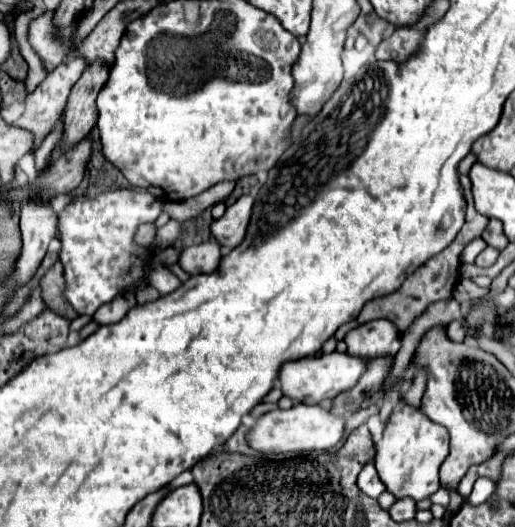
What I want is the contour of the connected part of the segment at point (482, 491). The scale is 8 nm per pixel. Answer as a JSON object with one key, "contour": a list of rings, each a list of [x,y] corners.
{"contour":[[[479,478],[479,480],[475,482],[475,486],[473,486],[473,492],[471,492],[471,496],[467,498],[467,502],[469,502],[469,504],[487,502],[489,496],[493,494],[493,490],[495,490],[495,482],[493,482],[493,480],[489,480],[489,478]]]}

